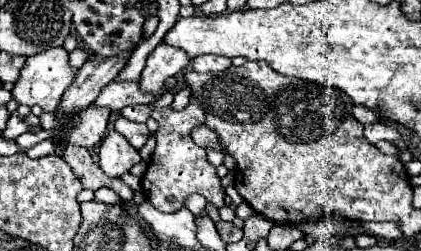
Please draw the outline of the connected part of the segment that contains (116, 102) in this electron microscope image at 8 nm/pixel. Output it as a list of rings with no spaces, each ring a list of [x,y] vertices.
[[[112,81],[110,85],[106,85],[106,89],[102,89],[94,105],[108,107],[110,111],[120,111],[126,105],[140,105],[140,103],[150,103],[150,101],[154,101],[154,97],[150,97],[148,93],[142,93],[138,83]]]

